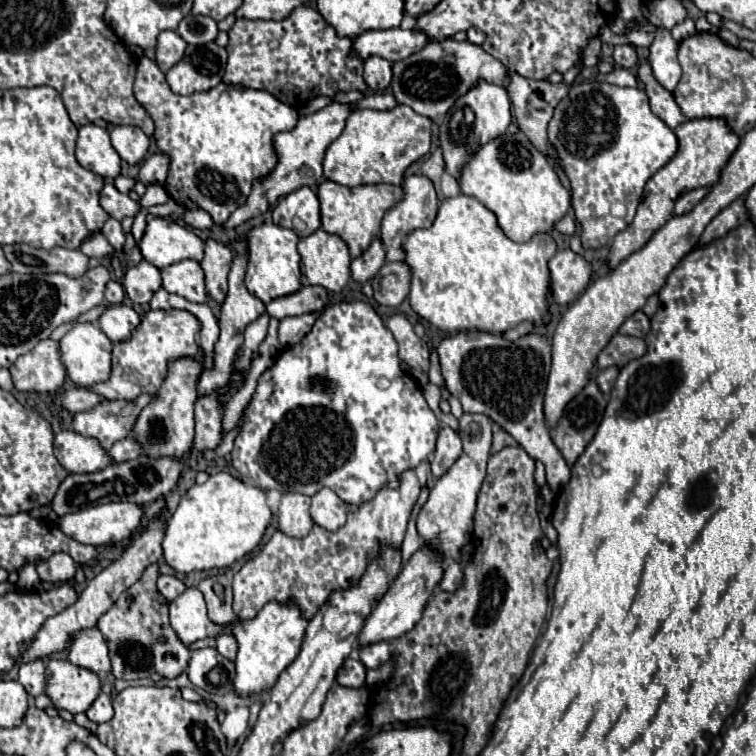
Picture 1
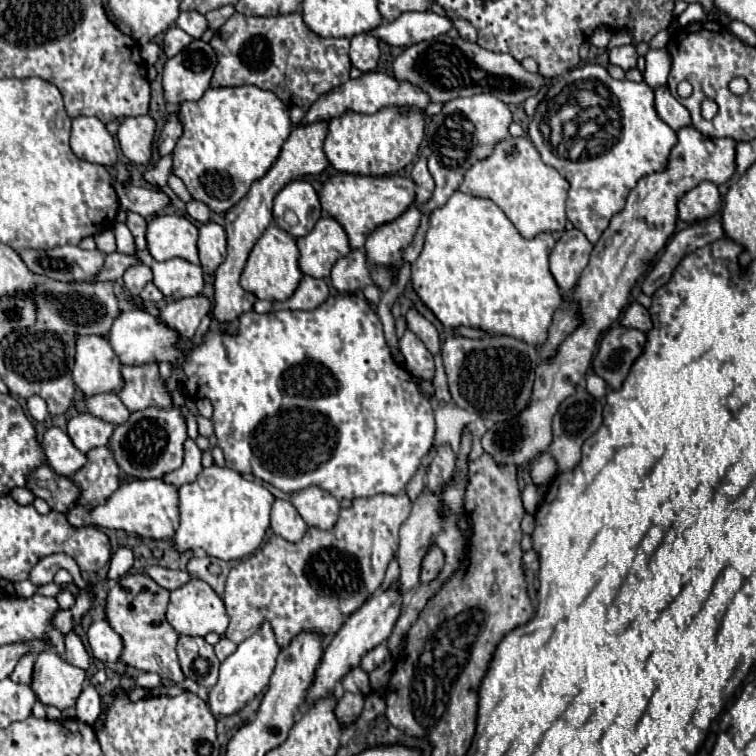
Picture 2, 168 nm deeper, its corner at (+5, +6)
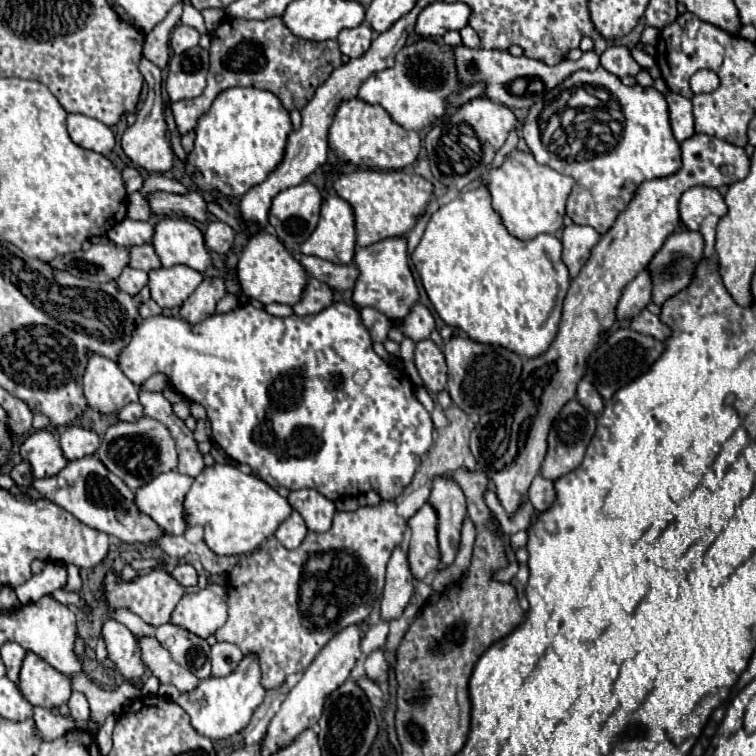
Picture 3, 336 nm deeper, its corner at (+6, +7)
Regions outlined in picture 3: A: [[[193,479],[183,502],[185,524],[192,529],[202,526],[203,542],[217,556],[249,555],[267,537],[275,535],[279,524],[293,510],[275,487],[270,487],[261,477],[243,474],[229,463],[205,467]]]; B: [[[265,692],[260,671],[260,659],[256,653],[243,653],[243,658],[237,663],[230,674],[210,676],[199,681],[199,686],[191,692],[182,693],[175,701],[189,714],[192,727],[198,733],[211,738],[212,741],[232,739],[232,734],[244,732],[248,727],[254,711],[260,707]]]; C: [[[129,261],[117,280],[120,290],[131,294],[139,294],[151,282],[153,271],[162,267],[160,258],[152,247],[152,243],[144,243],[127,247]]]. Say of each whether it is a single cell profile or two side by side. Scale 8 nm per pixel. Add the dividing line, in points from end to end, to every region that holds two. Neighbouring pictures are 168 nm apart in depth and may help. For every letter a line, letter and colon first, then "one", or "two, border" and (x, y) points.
A: one
B: one
C: two, border (127, 265), (143, 269), (150, 274)

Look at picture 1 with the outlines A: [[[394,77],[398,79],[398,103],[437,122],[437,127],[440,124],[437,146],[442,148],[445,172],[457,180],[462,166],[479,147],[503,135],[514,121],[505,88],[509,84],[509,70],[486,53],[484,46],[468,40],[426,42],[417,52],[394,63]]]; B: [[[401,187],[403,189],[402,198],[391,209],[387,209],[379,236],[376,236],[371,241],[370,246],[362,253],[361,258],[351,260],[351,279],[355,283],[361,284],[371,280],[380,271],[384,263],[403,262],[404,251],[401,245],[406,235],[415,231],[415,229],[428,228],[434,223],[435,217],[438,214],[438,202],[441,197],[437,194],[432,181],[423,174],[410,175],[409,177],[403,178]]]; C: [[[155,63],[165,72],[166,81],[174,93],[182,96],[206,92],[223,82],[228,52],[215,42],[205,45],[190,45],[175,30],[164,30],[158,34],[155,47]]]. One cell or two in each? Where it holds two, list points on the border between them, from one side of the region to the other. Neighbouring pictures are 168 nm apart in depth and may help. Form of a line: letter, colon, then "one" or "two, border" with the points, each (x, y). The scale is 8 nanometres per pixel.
A: two, border (504, 87), (481, 79), (464, 92), (436, 121)
B: two, border (379, 235), (385, 249), (386, 262)
C: two, border (187, 44), (183, 55), (165, 72)

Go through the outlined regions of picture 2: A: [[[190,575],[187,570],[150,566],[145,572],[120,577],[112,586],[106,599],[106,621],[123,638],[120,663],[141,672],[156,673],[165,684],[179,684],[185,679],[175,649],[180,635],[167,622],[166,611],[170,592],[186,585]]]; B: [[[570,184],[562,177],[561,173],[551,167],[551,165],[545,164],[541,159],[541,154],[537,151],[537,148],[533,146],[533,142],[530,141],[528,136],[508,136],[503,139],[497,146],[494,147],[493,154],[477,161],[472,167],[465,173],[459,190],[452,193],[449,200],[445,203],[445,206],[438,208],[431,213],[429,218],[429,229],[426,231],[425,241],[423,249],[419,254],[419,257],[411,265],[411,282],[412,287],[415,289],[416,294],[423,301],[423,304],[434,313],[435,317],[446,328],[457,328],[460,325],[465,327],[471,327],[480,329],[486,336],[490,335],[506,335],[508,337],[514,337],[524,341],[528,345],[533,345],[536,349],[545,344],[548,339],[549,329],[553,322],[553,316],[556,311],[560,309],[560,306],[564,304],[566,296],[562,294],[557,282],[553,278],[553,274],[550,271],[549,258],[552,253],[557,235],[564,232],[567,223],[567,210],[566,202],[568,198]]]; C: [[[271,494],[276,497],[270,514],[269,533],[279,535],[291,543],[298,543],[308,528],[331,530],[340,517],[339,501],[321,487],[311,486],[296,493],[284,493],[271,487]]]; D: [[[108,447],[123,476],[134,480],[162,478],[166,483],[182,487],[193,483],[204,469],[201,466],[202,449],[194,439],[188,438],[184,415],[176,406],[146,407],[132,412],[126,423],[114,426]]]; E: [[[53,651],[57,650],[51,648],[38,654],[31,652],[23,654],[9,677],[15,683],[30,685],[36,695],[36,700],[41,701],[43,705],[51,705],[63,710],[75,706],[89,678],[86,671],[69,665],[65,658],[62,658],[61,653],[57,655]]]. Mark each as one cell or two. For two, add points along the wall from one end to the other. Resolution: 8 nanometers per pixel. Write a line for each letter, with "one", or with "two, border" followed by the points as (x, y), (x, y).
A: two, border (143, 572), (156, 582), (169, 592)
B: two, border (458, 190), (489, 198), (526, 238), (530, 239), (540, 232), (555, 235)
C: two, border (276, 498), (286, 499), (308, 527)
D: two, border (188, 438), (183, 443), (182, 463), (161, 477)
E: two, border (37, 654), (32, 666), (30, 684)

